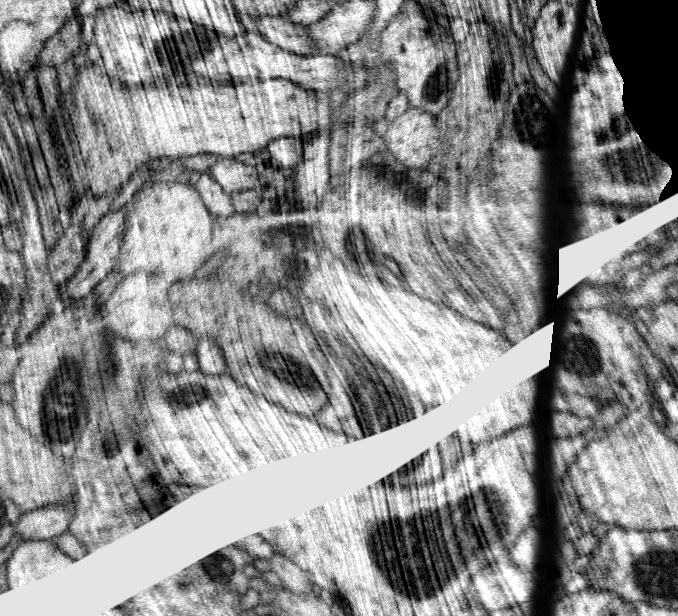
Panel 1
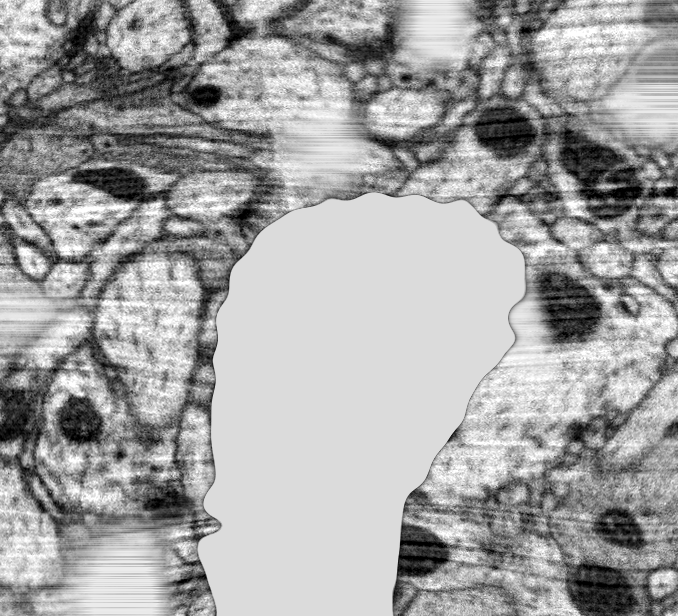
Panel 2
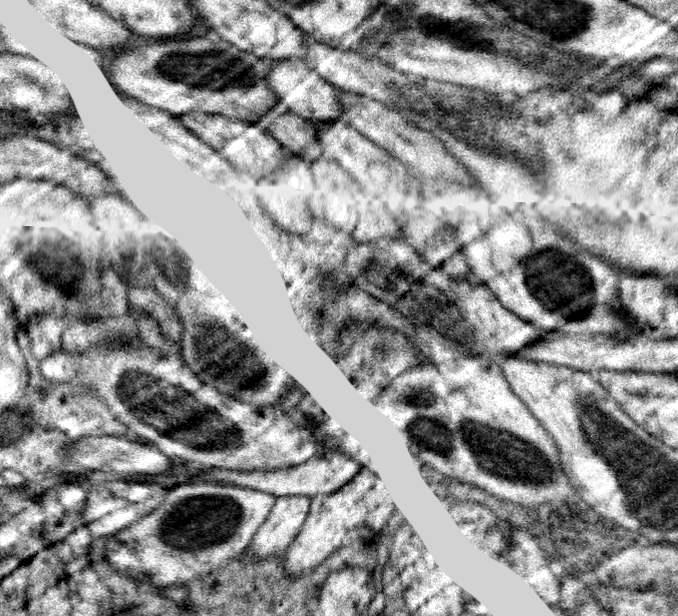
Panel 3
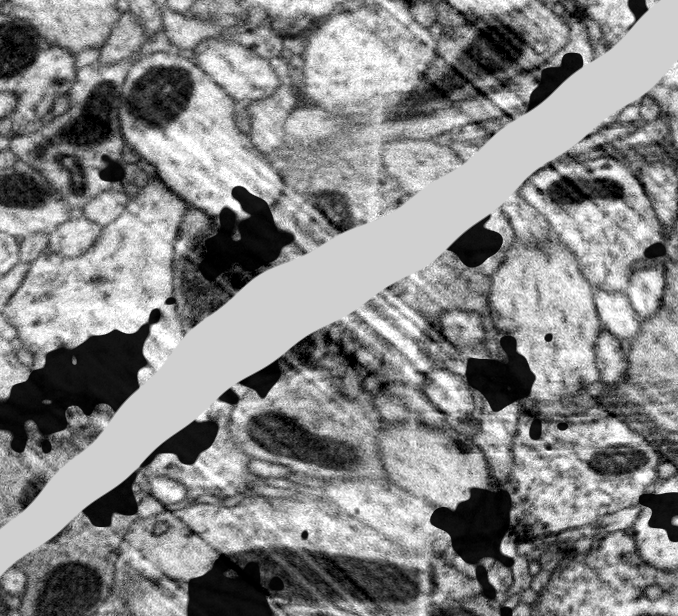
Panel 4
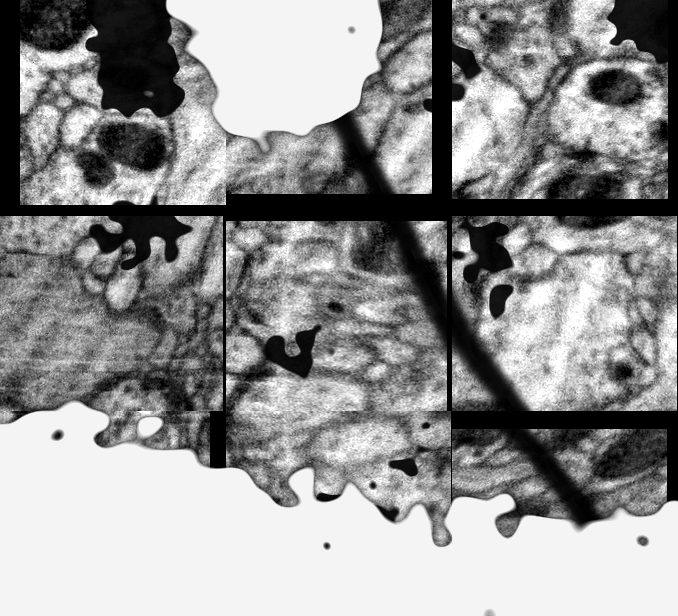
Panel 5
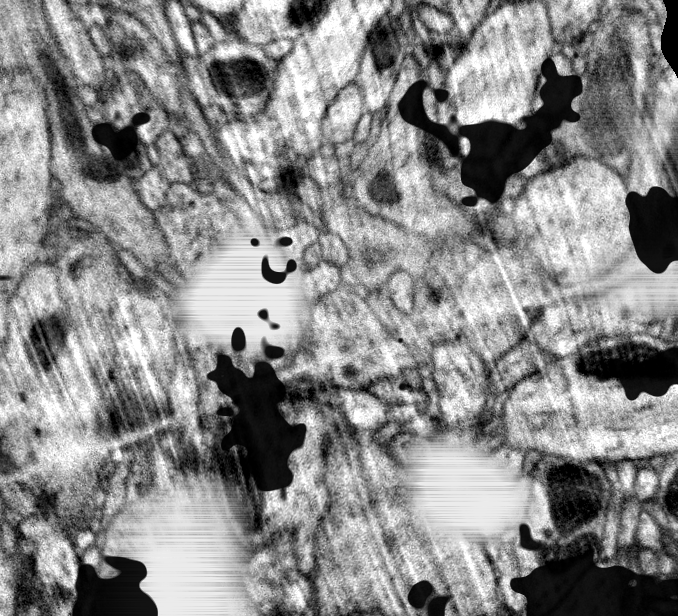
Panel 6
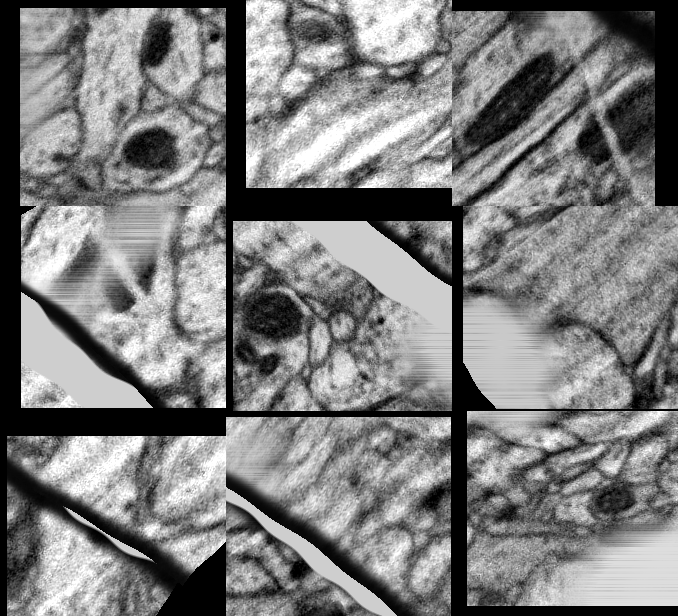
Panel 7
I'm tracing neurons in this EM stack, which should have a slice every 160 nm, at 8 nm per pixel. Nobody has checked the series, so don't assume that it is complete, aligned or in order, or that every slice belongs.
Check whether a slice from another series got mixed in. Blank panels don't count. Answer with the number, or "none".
3

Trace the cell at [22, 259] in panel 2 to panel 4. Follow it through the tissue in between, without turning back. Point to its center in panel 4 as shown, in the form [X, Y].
[646, 289]

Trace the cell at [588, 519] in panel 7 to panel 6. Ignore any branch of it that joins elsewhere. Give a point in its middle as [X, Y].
[149, 188]

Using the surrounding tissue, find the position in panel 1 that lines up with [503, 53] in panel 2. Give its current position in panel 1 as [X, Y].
[625, 405]

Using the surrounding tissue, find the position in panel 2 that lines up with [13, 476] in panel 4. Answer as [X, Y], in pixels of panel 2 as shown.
[647, 508]

